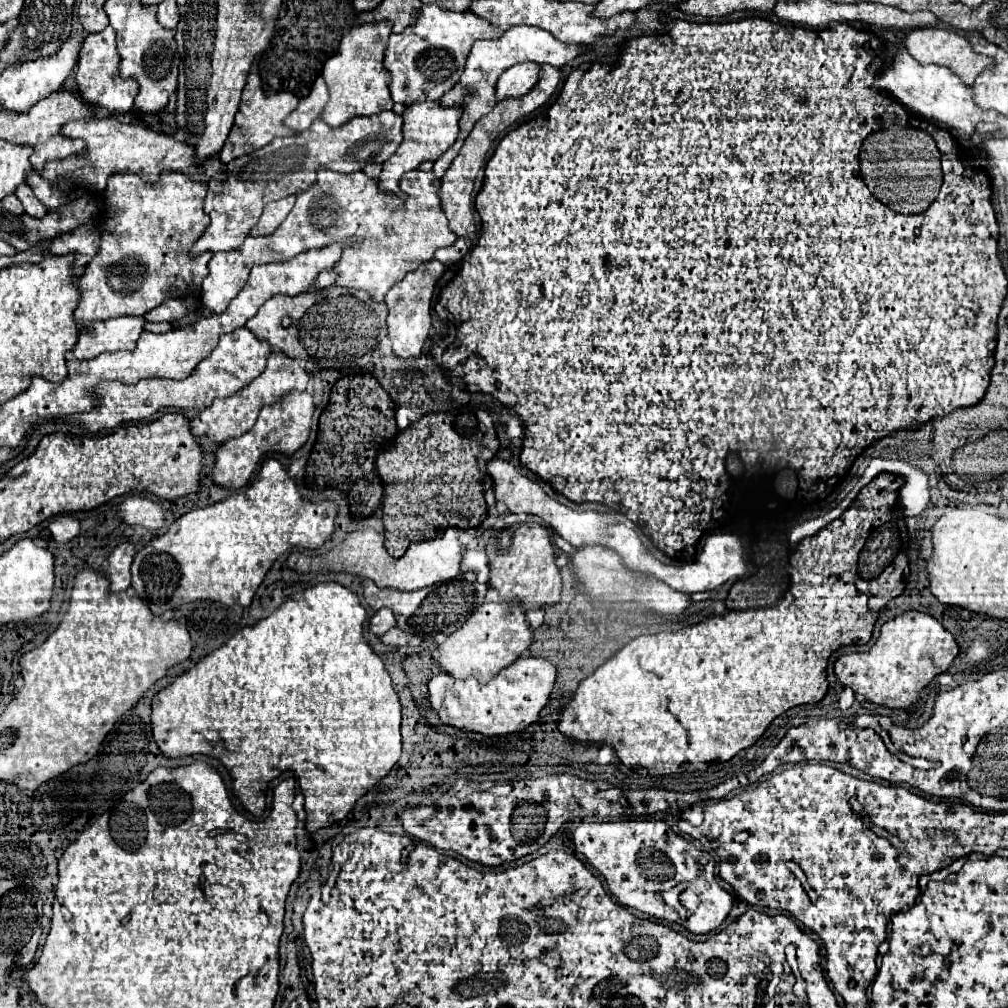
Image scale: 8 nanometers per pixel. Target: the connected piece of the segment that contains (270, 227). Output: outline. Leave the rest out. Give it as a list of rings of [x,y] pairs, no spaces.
[[[289,195],[285,199],[279,199],[279,201],[273,201],[265,207],[257,227],[251,229],[251,235],[253,237],[259,237],[259,235],[271,235],[281,223],[283,219],[289,215],[289,211],[293,209],[293,203],[295,203],[295,195]]]

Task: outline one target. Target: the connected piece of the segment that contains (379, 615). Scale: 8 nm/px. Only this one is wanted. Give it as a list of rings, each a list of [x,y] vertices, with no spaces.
[[[381,609],[369,619],[369,631],[377,637],[387,633],[391,627],[395,627],[395,617],[393,617],[391,609]]]

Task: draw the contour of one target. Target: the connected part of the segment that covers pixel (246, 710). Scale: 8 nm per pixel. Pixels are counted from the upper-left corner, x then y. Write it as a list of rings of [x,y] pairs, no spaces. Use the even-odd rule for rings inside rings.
[[[319,583],[311,589],[299,591],[291,599],[287,599],[271,617],[259,621],[255,627],[245,627],[237,635],[233,635],[223,647],[217,651],[209,653],[203,661],[199,661],[191,671],[185,675],[177,677],[167,689],[157,693],[153,697],[153,713],[151,713],[151,727],[153,727],[153,739],[159,747],[159,751],[169,757],[191,757],[191,755],[207,755],[207,757],[217,757],[225,769],[229,771],[233,779],[233,793],[239,797],[241,805],[253,813],[255,817],[260,817],[266,809],[265,795],[268,784],[279,777],[285,771],[293,771],[299,785],[301,793],[305,797],[305,829],[309,833],[329,827],[341,819],[345,819],[359,797],[363,797],[367,791],[371,791],[399,761],[401,757],[401,705],[399,697],[391,685],[391,677],[385,671],[383,661],[373,653],[369,643],[363,639],[363,623],[367,619],[367,611],[361,607],[359,599],[355,593],[351,593],[347,587],[337,585],[337,583]]]

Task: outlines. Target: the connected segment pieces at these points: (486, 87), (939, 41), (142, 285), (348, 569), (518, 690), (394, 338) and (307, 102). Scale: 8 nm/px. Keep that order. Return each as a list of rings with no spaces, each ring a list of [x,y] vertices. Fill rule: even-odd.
[[[521,25],[521,27],[515,27],[515,29],[507,29],[503,33],[503,37],[499,37],[495,41],[477,41],[475,49],[471,49],[471,53],[467,57],[467,67],[463,71],[461,81],[451,89],[451,93],[445,93],[443,99],[441,99],[443,105],[461,107],[463,109],[463,117],[461,117],[461,135],[457,137],[455,145],[439,161],[435,161],[435,165],[433,165],[435,177],[439,177],[439,179],[443,177],[443,173],[449,169],[451,161],[457,157],[463,141],[467,139],[467,135],[475,127],[475,123],[495,107],[495,103],[497,103],[497,99],[495,99],[495,85],[497,85],[499,75],[505,69],[509,69],[509,67],[513,67],[517,63],[525,63],[525,61],[535,61],[535,63],[541,63],[541,65],[547,63],[547,65],[553,65],[557,69],[561,69],[561,67],[565,67],[569,61],[573,61],[577,55],[581,55],[585,51],[587,51],[587,45],[565,43],[565,41],[555,39],[545,29],[527,27],[527,25]]]
[[[921,27],[921,29],[913,29],[911,33],[907,33],[903,37],[903,45],[905,49],[911,53],[911,57],[915,57],[919,63],[933,63],[933,65],[941,65],[951,69],[955,75],[961,77],[961,81],[971,87],[975,77],[979,73],[983,73],[987,67],[993,65],[993,59],[987,55],[979,55],[971,49],[971,43],[967,41],[967,37],[945,29],[945,27]]]
[[[115,173],[109,177],[105,199],[107,199],[107,223],[101,235],[99,253],[87,263],[85,275],[79,279],[79,303],[74,311],[77,323],[105,321],[119,315],[143,317],[147,311],[161,303],[185,295],[199,295],[201,283],[207,277],[207,261],[213,253],[201,253],[191,257],[193,243],[203,235],[209,225],[209,217],[203,211],[207,183],[193,181],[185,173],[163,173],[157,183],[143,183],[137,175]]]
[[[451,527],[445,531],[443,537],[411,543],[407,553],[403,555],[403,559],[393,559],[383,545],[383,535],[379,535],[373,529],[365,529],[365,531],[347,535],[347,539],[339,547],[335,547],[333,551],[319,555],[319,557],[291,553],[287,559],[287,567],[295,569],[299,573],[319,573],[319,571],[353,573],[363,579],[371,579],[377,587],[389,587],[389,589],[399,589],[399,591],[417,591],[417,589],[423,589],[423,587],[435,585],[435,583],[451,581],[459,575],[463,549],[457,539],[457,533],[459,533],[459,529]]]
[[[521,657],[503,669],[491,685],[479,685],[473,677],[457,681],[447,673],[439,673],[429,681],[431,709],[439,715],[443,725],[451,725],[461,731],[475,731],[485,737],[509,735],[523,731],[535,723],[539,711],[547,705],[555,683],[555,667],[549,659]]]
[[[431,259],[423,265],[419,265],[415,271],[407,273],[399,285],[395,285],[387,295],[385,303],[389,307],[389,317],[387,317],[387,327],[389,327],[389,339],[393,343],[393,351],[397,357],[419,357],[423,343],[427,339],[427,333],[431,329],[431,295],[435,289],[437,279],[443,275],[445,267],[437,261]]]
[[[319,77],[319,81],[315,81],[315,87],[311,87],[309,97],[303,97],[299,101],[299,107],[287,117],[285,125],[297,133],[305,131],[311,127],[311,123],[315,119],[319,119],[325,103],[329,101],[329,93],[327,93],[327,85],[325,81]]]

